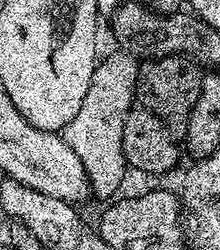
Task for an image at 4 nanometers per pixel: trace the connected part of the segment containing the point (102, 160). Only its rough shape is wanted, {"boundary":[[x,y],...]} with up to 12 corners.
{"boundary":[[140,63],[96,65],[65,131],[96,199],[114,199],[129,170],[121,148]]}

